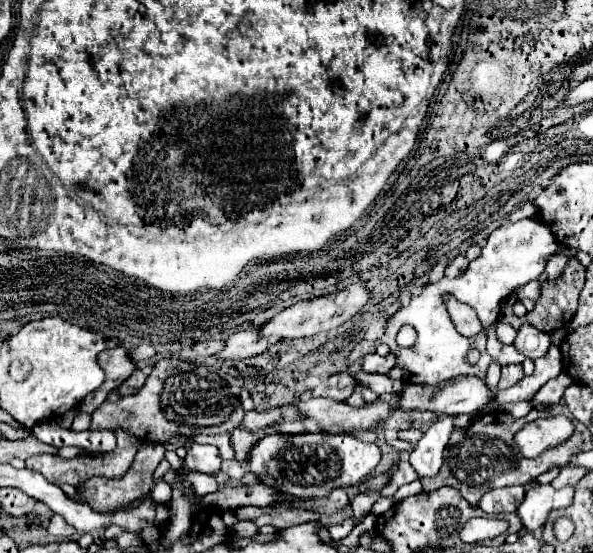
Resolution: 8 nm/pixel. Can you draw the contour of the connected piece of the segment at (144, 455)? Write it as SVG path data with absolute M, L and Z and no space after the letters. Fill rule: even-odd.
M142 443L134 463L130 465L130 469L126 471L124 477L108 479L108 477L96 475L96 477L90 477L90 479L84 479L82 483L78 483L76 491L78 491L80 499L84 499L94 511L116 511L118 507L130 503L130 501L136 501L138 497L152 491L152 485L154 485L152 475L156 471L158 463L164 459L164 453L166 453L166 449L164 449L162 443Z

